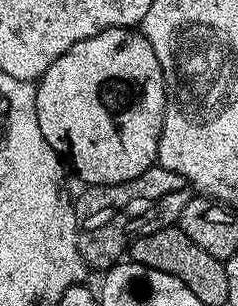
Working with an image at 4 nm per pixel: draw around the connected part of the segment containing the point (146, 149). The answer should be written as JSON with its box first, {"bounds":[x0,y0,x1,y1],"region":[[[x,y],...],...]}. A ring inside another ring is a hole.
{"bounds":[35,27,167,187],"region":[[[110,27],[85,41],[77,41],[77,45],[61,53],[61,57],[57,57],[57,61],[53,61],[53,65],[49,65],[49,69],[45,69],[43,76],[37,80],[35,100],[37,101],[37,121],[41,125],[41,133],[45,141],[49,141],[53,150],[65,157],[66,162],[68,159],[75,166],[75,171],[84,179],[84,184],[101,187],[108,187],[114,183],[134,184],[142,180],[149,168],[156,166],[159,157],[159,138],[163,129],[163,111],[167,107],[167,83],[163,80],[163,70],[157,59],[157,53],[153,51],[153,45],[149,45],[142,30],[130,27]]]}

